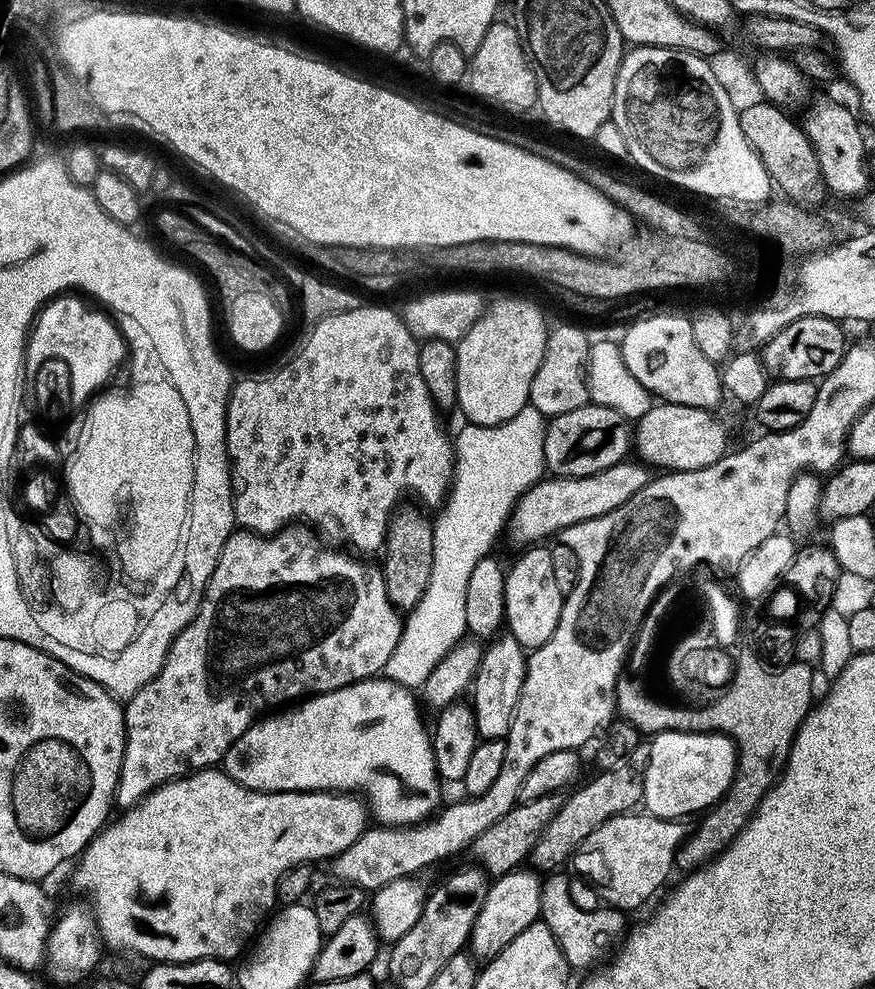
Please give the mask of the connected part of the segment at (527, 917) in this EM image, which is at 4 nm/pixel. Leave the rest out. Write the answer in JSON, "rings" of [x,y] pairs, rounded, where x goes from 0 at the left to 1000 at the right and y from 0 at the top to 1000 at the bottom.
{"rings":[[[591,880],[579,882],[577,886],[566,887],[561,891],[553,915],[539,937],[537,963],[545,972],[557,973],[568,967],[601,936],[617,930],[617,897],[619,890],[611,881]]]}

